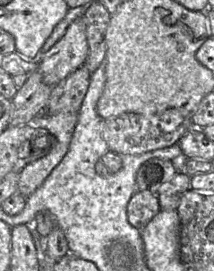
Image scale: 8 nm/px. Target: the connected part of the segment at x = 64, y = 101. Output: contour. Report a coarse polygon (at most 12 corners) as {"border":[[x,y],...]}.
{"border":[[82,65],[52,89],[48,113],[78,113],[91,73]]}

